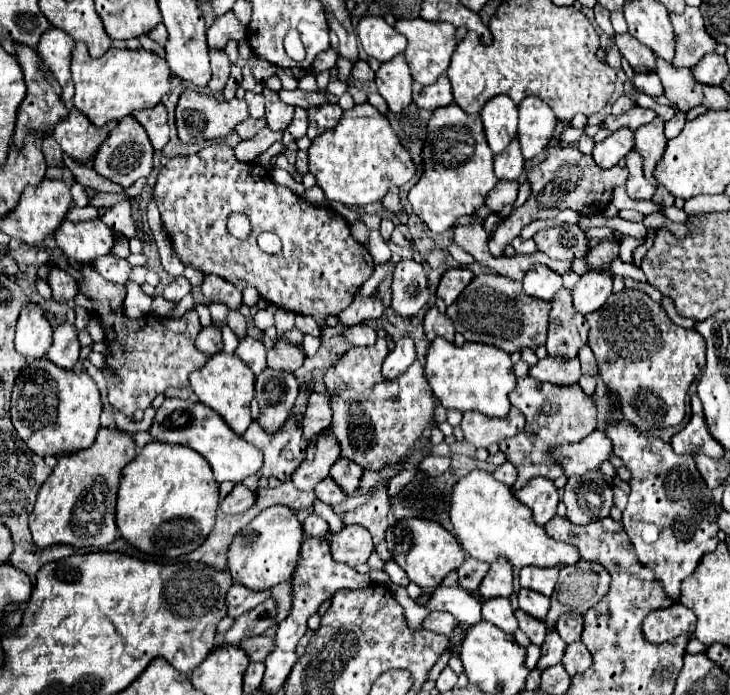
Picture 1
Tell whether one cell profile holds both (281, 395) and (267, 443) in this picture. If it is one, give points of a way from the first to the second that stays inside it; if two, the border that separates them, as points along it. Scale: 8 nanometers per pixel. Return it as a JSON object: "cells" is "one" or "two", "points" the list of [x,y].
{"cells":"two","points":[[256,421],[263,430],[267,431],[267,434],[276,434],[279,430],[282,430],[298,398],[300,387]]}

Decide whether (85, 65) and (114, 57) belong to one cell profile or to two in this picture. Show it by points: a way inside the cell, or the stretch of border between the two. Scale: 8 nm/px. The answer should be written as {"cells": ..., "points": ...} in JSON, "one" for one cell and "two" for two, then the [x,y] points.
{"cells":"one","points":[[102,75]]}

